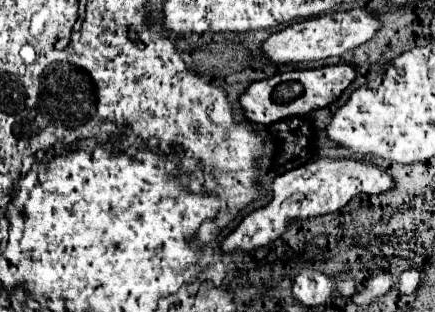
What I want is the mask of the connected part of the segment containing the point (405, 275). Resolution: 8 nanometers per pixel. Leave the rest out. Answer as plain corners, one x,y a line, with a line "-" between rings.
413,268
411,270
403,270
401,276
399,276
397,290
399,292
405,292
405,294
411,294
411,292
415,292
417,284
419,284
419,272
413,270

